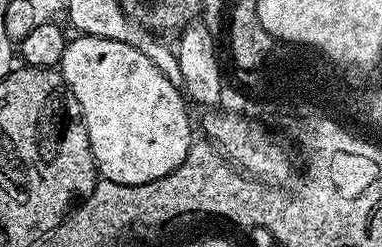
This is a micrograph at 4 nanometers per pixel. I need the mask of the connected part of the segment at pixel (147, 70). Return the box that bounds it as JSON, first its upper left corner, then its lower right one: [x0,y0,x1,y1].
[58,34,194,185]

